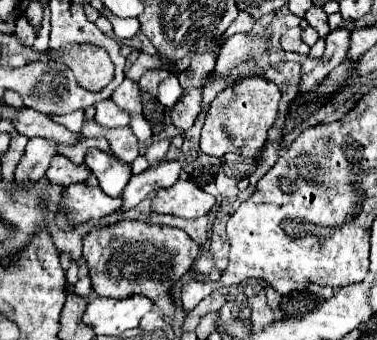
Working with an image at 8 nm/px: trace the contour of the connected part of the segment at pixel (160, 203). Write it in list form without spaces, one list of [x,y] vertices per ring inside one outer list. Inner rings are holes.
[[[178,180],[170,188],[158,188],[152,198],[152,210],[182,218],[198,218],[212,210],[216,196],[198,188],[192,180]]]

